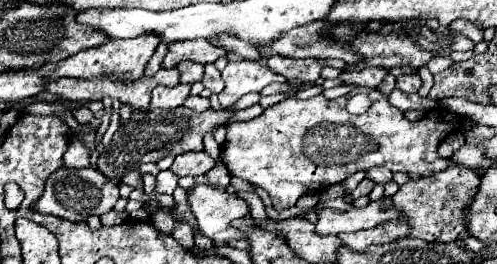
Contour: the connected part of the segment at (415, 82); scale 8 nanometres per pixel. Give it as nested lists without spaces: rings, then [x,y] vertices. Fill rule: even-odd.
[[[418,73],[396,77],[396,87],[402,89],[404,93],[416,93],[420,89],[420,85],[422,85],[422,81],[420,81],[420,75]]]

